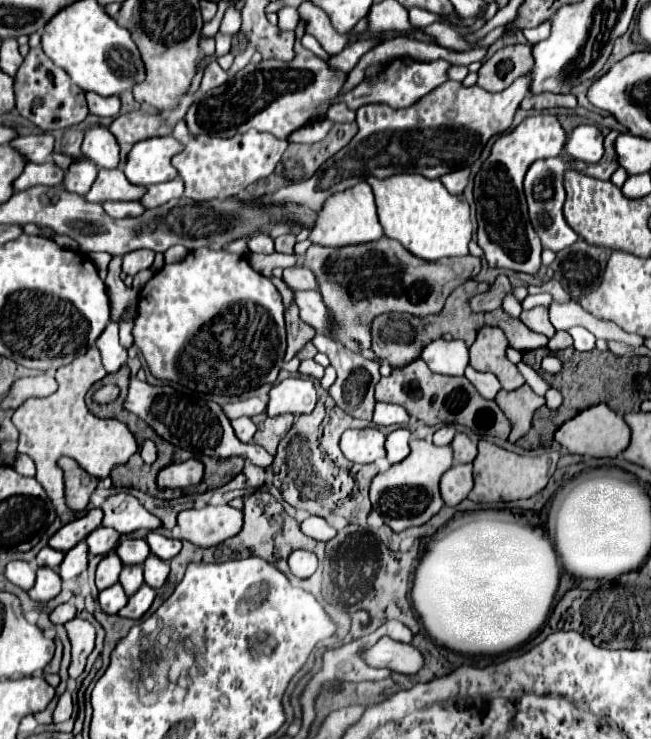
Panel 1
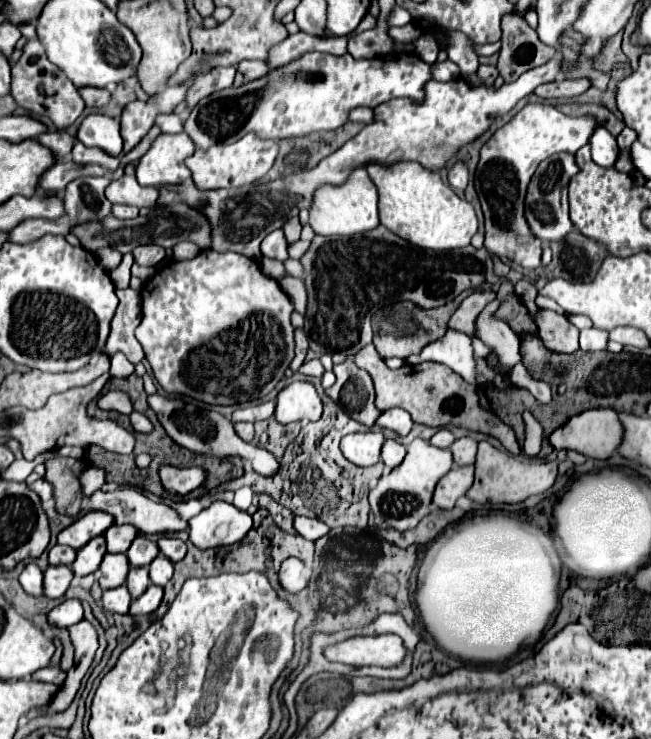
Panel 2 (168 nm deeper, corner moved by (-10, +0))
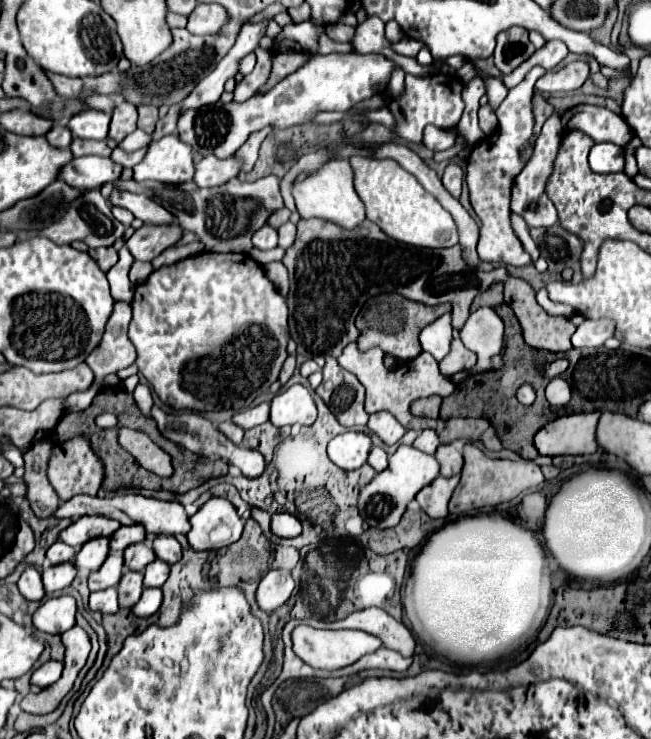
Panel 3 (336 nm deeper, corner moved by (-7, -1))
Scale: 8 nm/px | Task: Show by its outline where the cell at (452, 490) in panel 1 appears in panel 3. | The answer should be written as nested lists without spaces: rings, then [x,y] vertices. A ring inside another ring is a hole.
[[[439,476],[429,486],[425,486],[417,494],[415,500],[421,504],[421,508],[431,518],[447,518],[449,516],[449,500],[451,500],[451,494],[457,488],[457,484],[459,484],[459,476],[451,476],[451,478]]]

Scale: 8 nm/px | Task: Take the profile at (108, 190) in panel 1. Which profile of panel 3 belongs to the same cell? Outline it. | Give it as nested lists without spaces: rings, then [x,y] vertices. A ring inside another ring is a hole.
[[[115,188],[109,196],[109,202],[113,206],[127,208],[129,212],[133,212],[135,218],[143,220],[145,224],[171,224],[173,222],[171,212],[167,212],[163,206],[159,206],[145,194],[133,194],[133,192]]]

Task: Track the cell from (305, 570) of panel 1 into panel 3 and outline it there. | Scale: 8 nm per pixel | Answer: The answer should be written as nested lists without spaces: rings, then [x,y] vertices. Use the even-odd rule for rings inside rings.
[[[269,570],[257,588],[259,608],[271,612],[283,606],[291,598],[295,586],[297,582],[293,580],[291,570]]]

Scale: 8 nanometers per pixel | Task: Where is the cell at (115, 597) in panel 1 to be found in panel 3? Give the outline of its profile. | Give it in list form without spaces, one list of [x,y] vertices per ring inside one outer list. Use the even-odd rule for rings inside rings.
[[[107,588],[107,590],[101,590],[101,592],[91,592],[89,608],[91,610],[99,610],[103,614],[115,614],[119,610],[117,588]]]

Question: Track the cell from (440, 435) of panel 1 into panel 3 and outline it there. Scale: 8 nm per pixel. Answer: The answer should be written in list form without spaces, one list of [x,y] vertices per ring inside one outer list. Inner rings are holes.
[[[423,430],[419,434],[419,438],[413,442],[415,448],[419,448],[419,450],[423,450],[427,454],[435,454],[435,450],[439,448],[439,444],[441,444],[441,440],[439,440],[439,436],[437,436],[435,430]]]

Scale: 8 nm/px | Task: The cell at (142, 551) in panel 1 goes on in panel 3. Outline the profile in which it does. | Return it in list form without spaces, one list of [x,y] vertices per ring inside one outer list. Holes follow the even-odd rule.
[[[139,542],[139,544],[131,544],[127,550],[125,550],[125,568],[129,570],[145,570],[147,564],[151,564],[155,560],[155,552],[151,546],[147,546],[145,542]]]

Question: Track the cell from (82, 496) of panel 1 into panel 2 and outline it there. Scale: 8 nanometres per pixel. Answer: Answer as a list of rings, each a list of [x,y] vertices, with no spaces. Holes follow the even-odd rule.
[[[54,455],[44,465],[46,465],[44,479],[48,483],[52,483],[52,487],[54,487],[56,511],[60,515],[76,517],[80,511],[80,503],[84,499],[80,483],[78,483],[78,473],[86,467],[84,461]]]

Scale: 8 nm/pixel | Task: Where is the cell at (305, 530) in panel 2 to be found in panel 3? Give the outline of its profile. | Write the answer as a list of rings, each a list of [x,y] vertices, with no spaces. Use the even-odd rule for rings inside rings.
[[[273,514],[273,520],[271,520],[271,530],[275,536],[281,536],[281,538],[295,538],[303,532],[303,526],[301,522],[291,516],[291,514]]]

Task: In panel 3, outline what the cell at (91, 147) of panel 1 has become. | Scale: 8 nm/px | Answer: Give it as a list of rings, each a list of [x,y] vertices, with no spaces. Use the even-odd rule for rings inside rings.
[[[83,110],[69,120],[69,130],[83,140],[107,140],[111,116],[101,110]]]

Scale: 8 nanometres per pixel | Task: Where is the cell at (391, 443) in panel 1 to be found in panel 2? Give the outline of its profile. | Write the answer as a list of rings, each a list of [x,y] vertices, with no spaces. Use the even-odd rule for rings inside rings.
[[[388,439],[388,441],[384,443],[384,447],[382,447],[382,455],[380,455],[380,457],[382,457],[384,465],[396,467],[398,463],[402,463],[404,455],[406,455],[406,447],[400,445],[400,443],[394,441],[394,439]]]

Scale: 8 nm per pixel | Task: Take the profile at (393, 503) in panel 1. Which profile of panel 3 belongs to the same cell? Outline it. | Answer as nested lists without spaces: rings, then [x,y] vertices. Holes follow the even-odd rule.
[[[401,444],[393,456],[389,456],[389,466],[387,470],[379,472],[367,486],[361,488],[359,494],[359,512],[361,518],[369,526],[377,528],[393,528],[401,522],[403,512],[407,510],[407,504],[417,496],[417,492],[431,484],[439,476],[439,462],[435,456],[425,454],[417,450],[415,446],[405,446]]]

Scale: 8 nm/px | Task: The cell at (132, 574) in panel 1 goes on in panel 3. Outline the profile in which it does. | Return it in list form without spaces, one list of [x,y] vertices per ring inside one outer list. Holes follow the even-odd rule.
[[[127,570],[123,574],[117,590],[119,590],[119,606],[121,608],[131,608],[141,598],[141,592],[143,592],[143,574]]]

